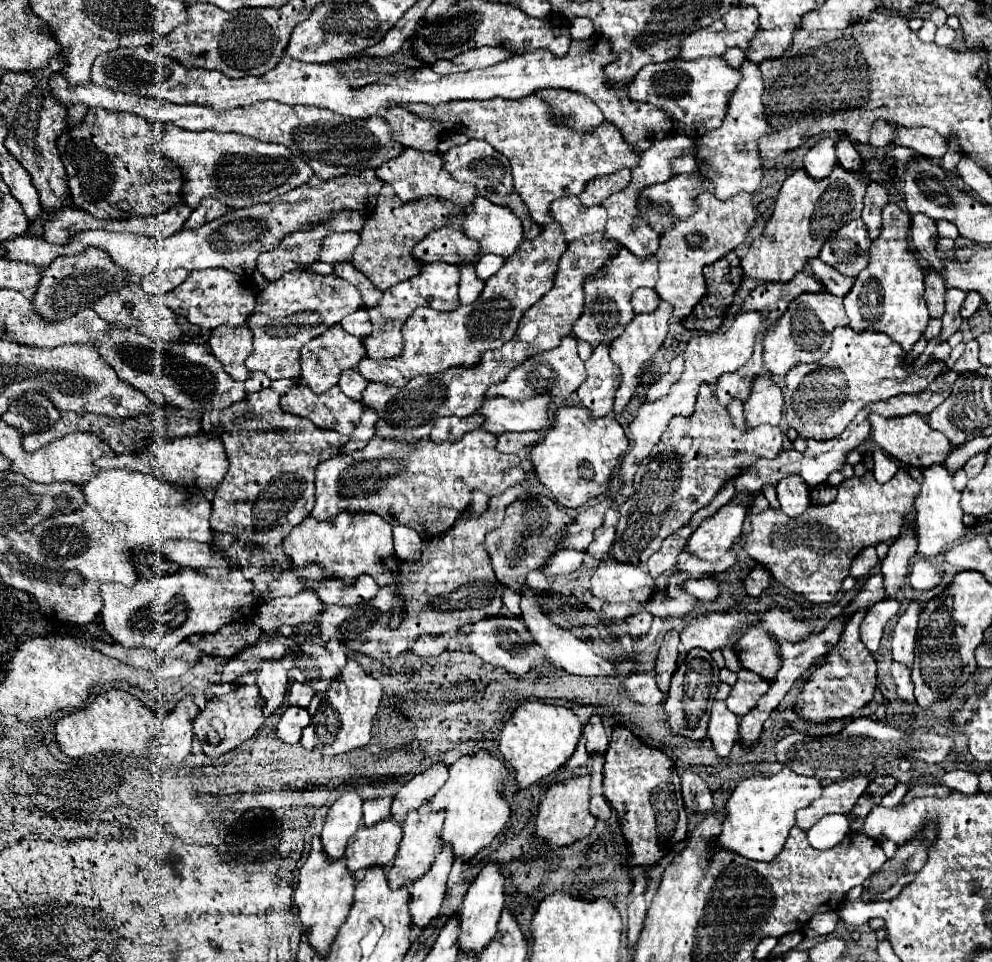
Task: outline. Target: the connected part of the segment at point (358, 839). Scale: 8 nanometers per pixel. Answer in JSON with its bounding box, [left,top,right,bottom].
[346,818,402,874]

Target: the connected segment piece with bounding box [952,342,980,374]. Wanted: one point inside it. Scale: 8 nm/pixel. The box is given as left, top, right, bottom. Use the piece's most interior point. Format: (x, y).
(968, 362)

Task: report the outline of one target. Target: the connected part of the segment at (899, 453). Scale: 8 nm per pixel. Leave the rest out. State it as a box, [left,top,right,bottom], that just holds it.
[870,414,950,468]

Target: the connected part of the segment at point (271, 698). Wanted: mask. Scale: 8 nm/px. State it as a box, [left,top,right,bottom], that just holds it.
[254,660,288,716]

